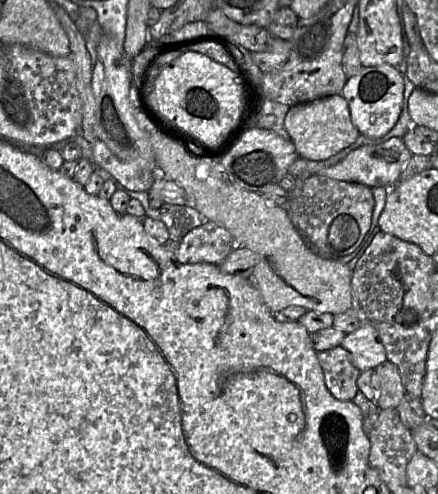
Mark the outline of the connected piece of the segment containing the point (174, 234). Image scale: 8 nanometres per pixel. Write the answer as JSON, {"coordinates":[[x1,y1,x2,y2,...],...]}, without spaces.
{"coordinates":[[117,180,113,183,116,190,121,190,131,198,137,199,143,206,146,216,158,219,165,224,171,243,177,245,190,230,206,221,198,210,188,205,163,203,159,208,153,209,149,205,147,192,128,190]]}

